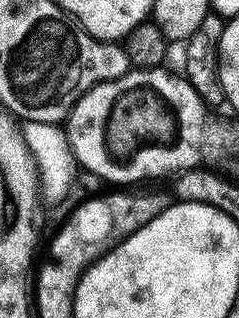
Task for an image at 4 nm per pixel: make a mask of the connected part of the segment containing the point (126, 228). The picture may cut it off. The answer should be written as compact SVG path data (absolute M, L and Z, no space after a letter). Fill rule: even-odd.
M117 188L114 194L97 194L81 202L69 214L61 231L49 242L47 253L52 258L89 258L96 262L101 255L117 245L121 239L135 233L143 224L155 220L171 204L165 194L128 194L128 189Z

